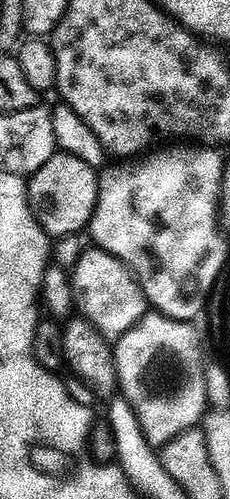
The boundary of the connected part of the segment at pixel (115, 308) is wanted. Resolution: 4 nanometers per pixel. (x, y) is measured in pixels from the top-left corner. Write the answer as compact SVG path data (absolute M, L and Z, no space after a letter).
M99 248L85 249L75 270L70 274L75 305L87 322L109 340L119 340L126 332L140 325L149 313L148 299L128 266L113 254Z

